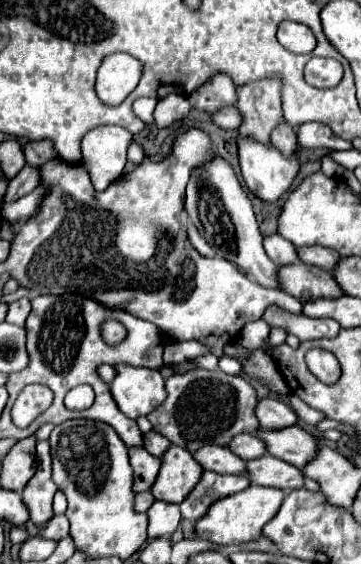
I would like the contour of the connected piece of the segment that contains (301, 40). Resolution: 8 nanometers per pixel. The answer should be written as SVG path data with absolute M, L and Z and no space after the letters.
M283 21L278 27L276 37L283 47L296 54L309 53L317 44L311 29L294 21Z

